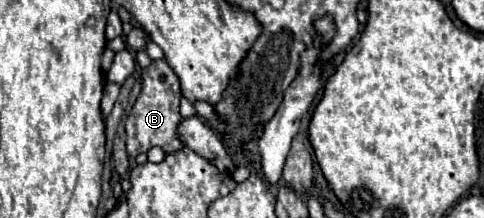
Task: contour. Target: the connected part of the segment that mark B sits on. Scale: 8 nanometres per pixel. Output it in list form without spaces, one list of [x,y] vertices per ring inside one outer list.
[[[154,60],[148,68],[142,70],[142,92],[126,118],[126,150],[132,158],[136,158],[138,154],[148,154],[148,150],[154,146],[162,148],[166,154],[172,154],[186,146],[178,134],[178,126],[182,122],[178,110],[180,96],[182,94],[178,78],[170,70],[166,60]]]

